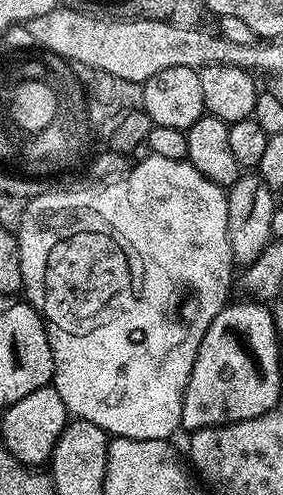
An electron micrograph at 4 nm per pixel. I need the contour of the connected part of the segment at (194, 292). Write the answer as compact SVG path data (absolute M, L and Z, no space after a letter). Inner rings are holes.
M151 155L147 160L135 162L133 166L129 168L132 173L132 187L134 187L134 299L128 299L130 303L126 303L126 301L122 301L122 297L124 295L128 295L126 291L122 291L122 283L118 283L118 277L108 277L108 273L98 265L94 271L92 271L92 261L90 261L90 253L70 253L68 251L68 247L66 249L60 249L58 247L58 243L54 245L54 239L38 239L38 231L43 231L44 229L40 229L40 225L49 220L49 215L58 215L63 211L63 209L71 209L71 207L66 207L64 203L74 203L76 201L76 197L72 197L72 192L69 189L62 189L62 191L46 191L43 195L35 194L33 198L31 198L30 203L26 207L26 212L22 214L22 226L17 228L16 236L18 238L18 247L19 247L19 269L22 274L22 288L21 290L26 293L24 295L25 302L33 305L34 308L40 313L40 317L46 323L46 332L48 333L48 341L52 345L52 357L54 358L54 381L53 386L56 389L56 393L60 393L60 401L64 401L64 405L66 406L67 412L75 420L82 420L84 422L92 422L93 425L99 426L100 429L106 432L107 436L117 437L120 439L165 439L169 440L171 438L170 434L173 433L174 430L179 430L182 427L182 398L184 397L184 393L186 392L186 386L188 385L188 381L190 380L190 374L192 373L192 365L196 361L196 353L200 349L200 341L204 341L204 333L208 333L208 325L212 325L212 321L216 317L216 313L220 313L220 309L226 306L228 300L231 298L230 295L230 270L236 267L236 262L234 260L233 251L230 248L229 243L229 231L228 231L228 199L227 192L223 190L221 187L217 187L215 183L212 181L208 181L208 177L204 177L204 173L200 173L196 170L190 162L186 159L181 159L180 161L168 161L168 157L156 157L155 155ZM122 305L130 305L130 309L134 309L134 311L116 311L118 307L122 307Z

